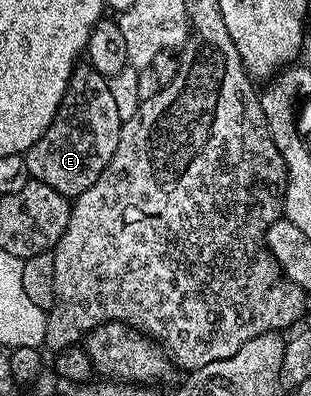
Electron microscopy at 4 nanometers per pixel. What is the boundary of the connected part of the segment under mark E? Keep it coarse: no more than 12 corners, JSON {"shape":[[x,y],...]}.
{"shape":[[75,66],[56,117],[24,152],[67,197],[112,161],[123,122],[109,78]]}

